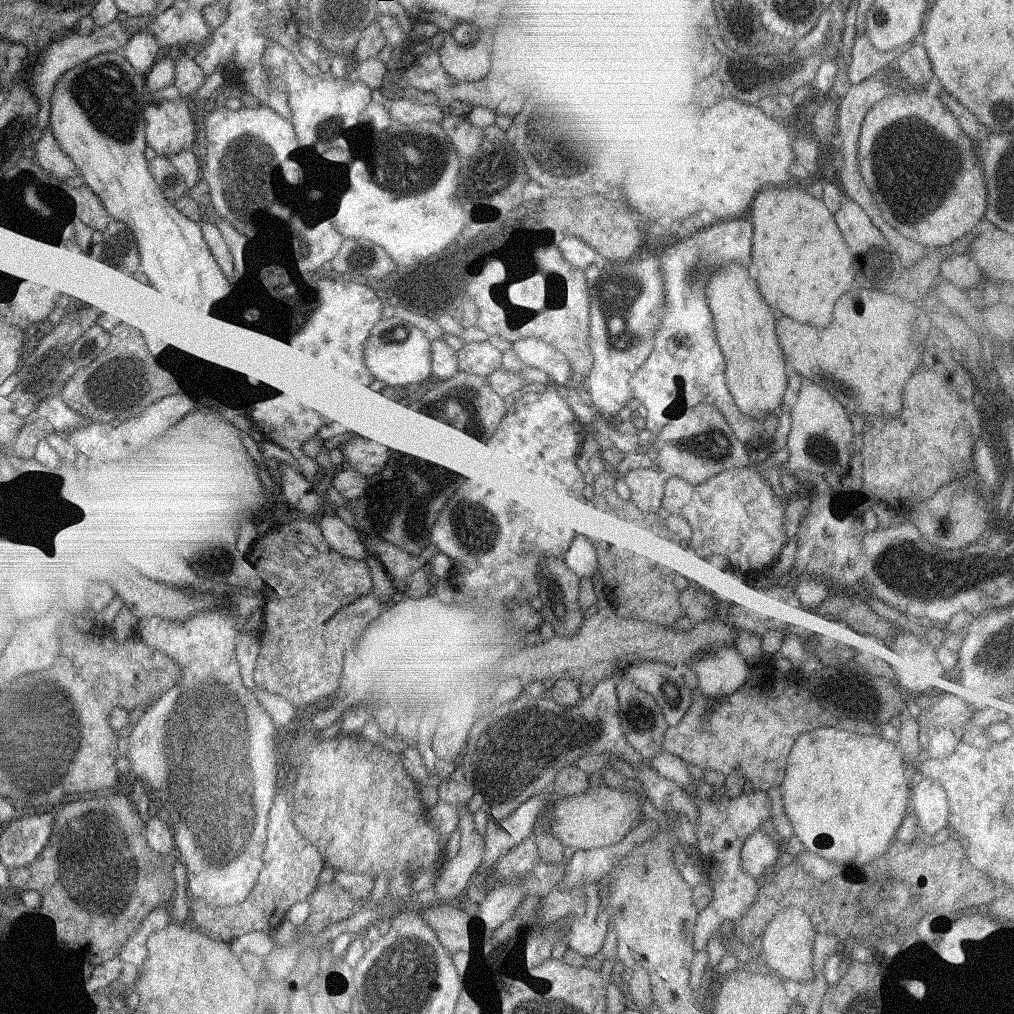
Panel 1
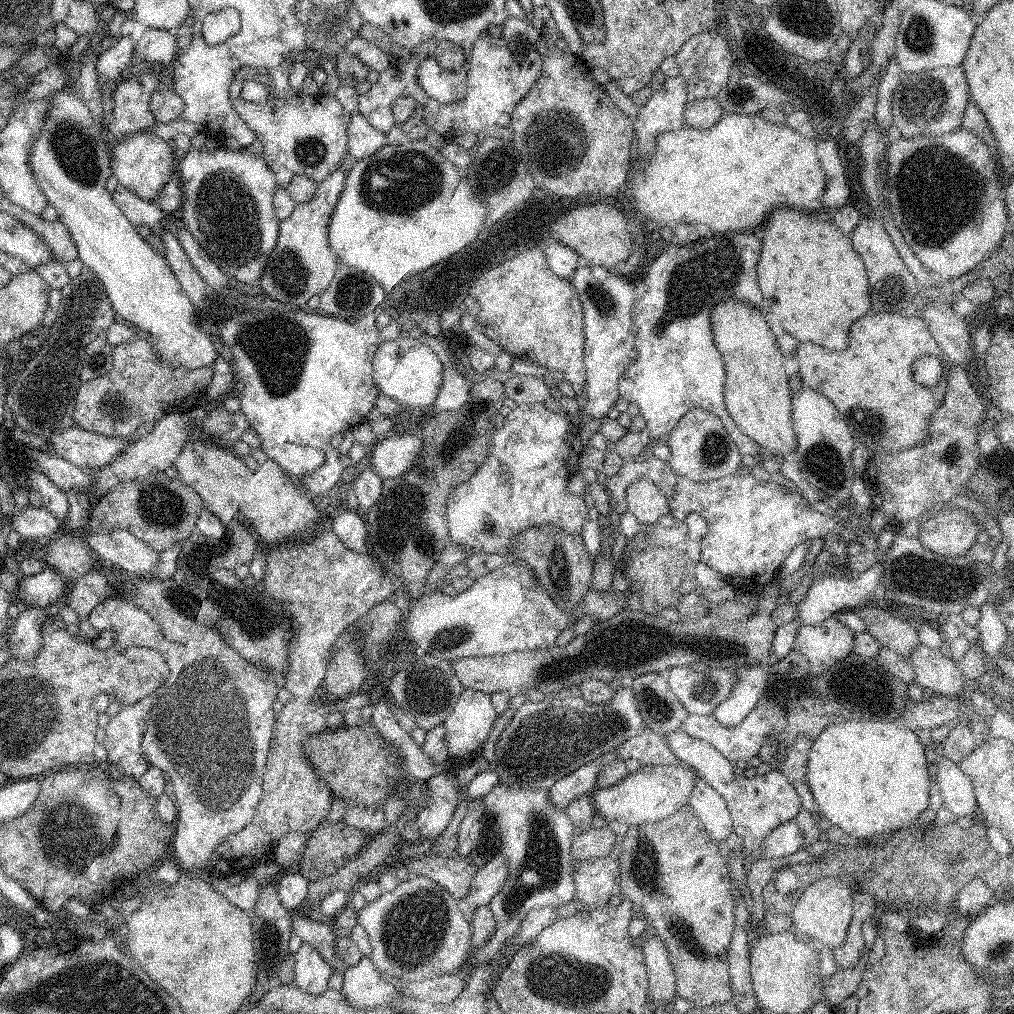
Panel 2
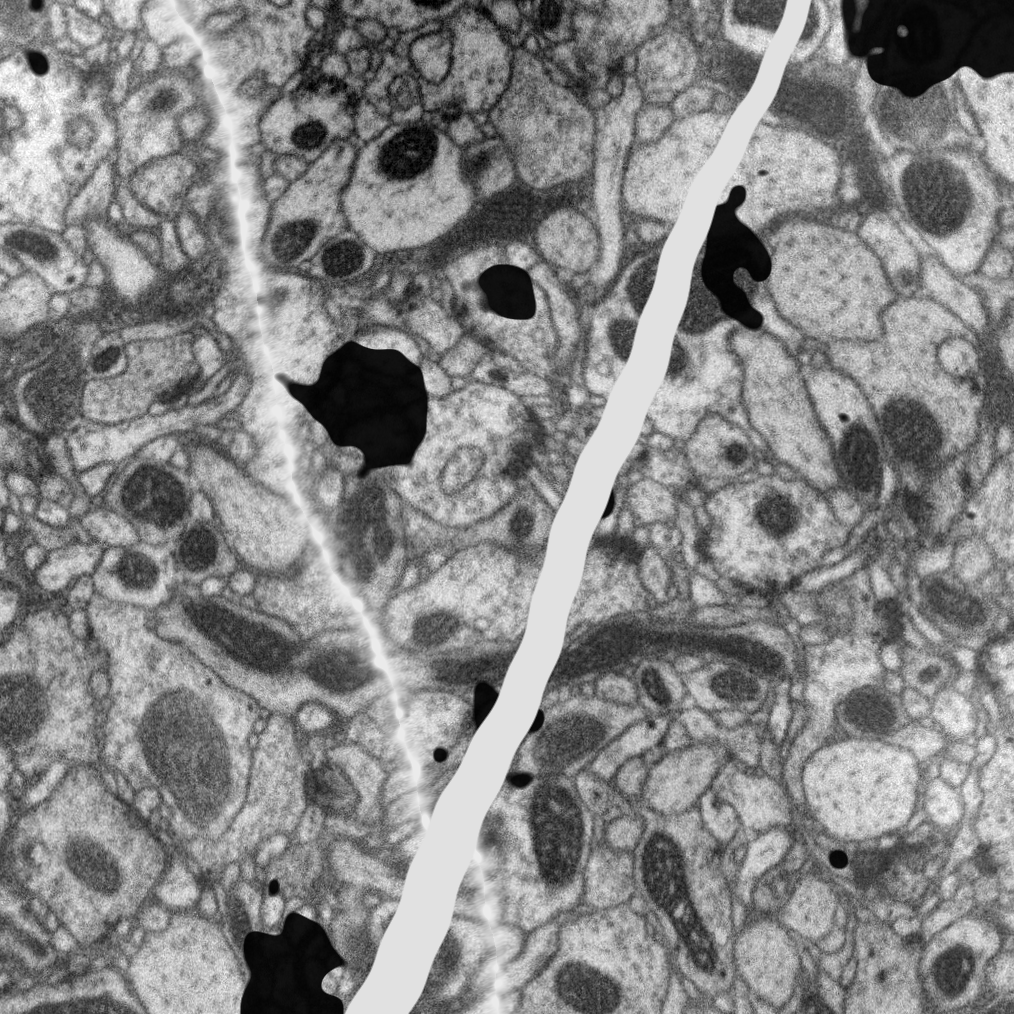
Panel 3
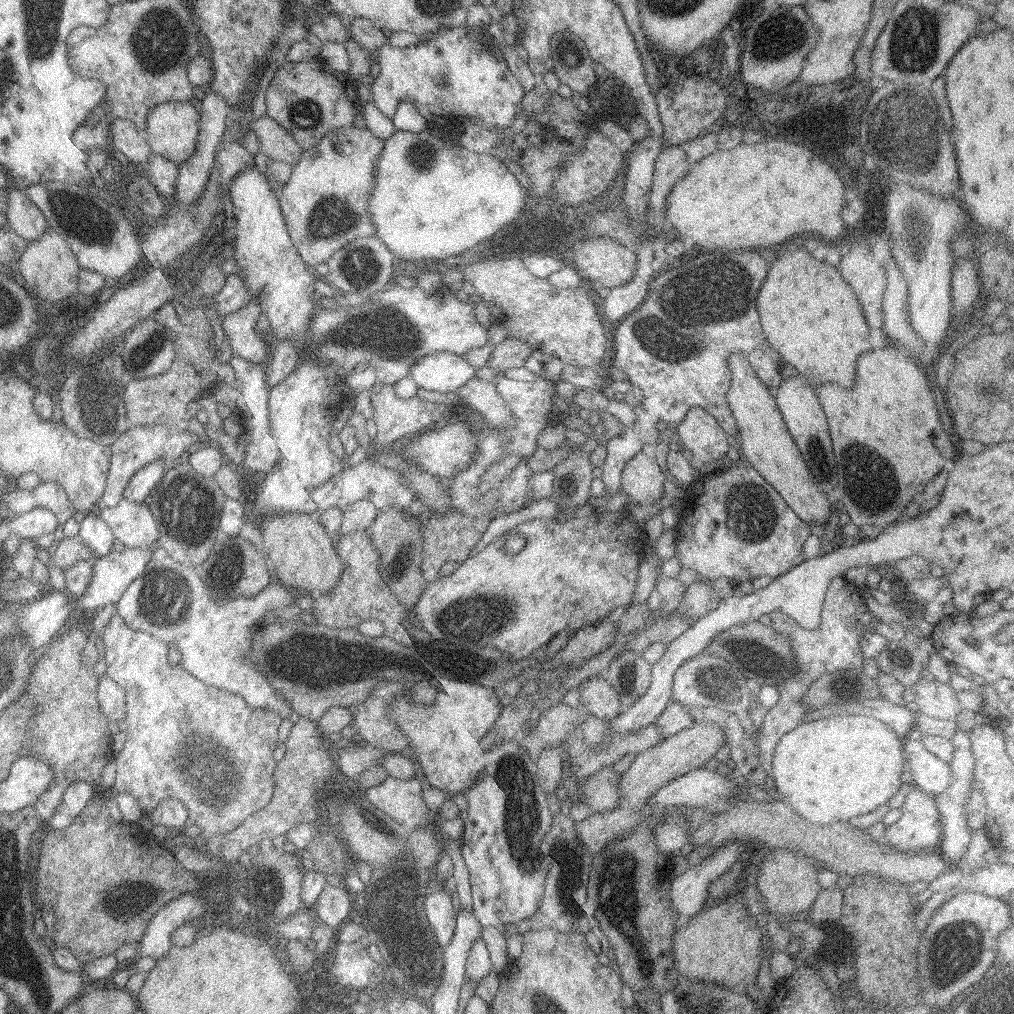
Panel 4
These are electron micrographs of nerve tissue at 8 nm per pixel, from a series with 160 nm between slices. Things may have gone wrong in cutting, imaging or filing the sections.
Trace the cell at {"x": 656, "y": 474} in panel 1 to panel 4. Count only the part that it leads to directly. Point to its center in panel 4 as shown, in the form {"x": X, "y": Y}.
{"x": 642, "y": 481}

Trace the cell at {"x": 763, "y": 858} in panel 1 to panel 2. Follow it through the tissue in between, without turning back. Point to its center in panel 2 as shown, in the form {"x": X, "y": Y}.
{"x": 788, "y": 839}

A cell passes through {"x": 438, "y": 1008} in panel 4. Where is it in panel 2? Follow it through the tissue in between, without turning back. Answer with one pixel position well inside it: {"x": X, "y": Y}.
{"x": 490, "y": 879}

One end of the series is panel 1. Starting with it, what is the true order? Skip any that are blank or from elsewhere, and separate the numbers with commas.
1, 2, 3, 4

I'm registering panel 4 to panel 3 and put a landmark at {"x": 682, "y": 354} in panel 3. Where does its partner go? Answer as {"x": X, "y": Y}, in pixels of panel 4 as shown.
{"x": 679, "y": 343}

